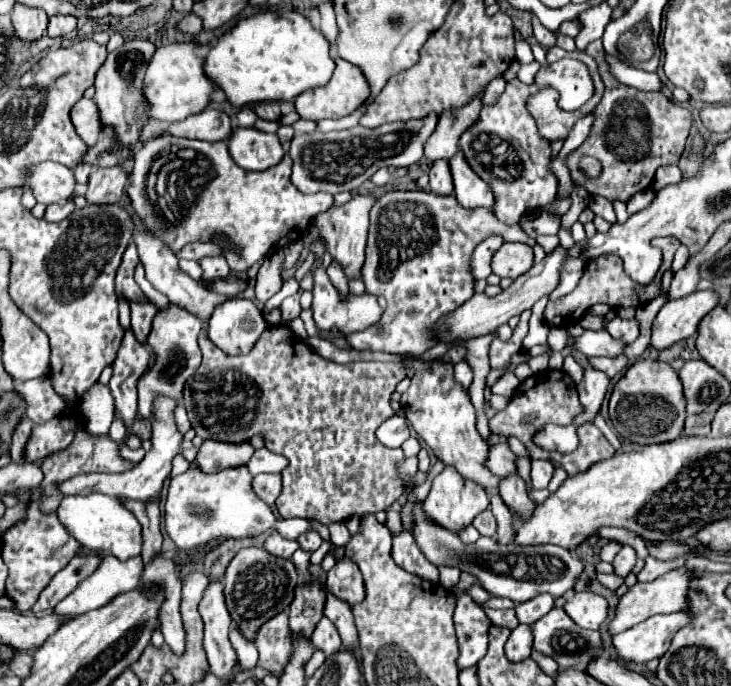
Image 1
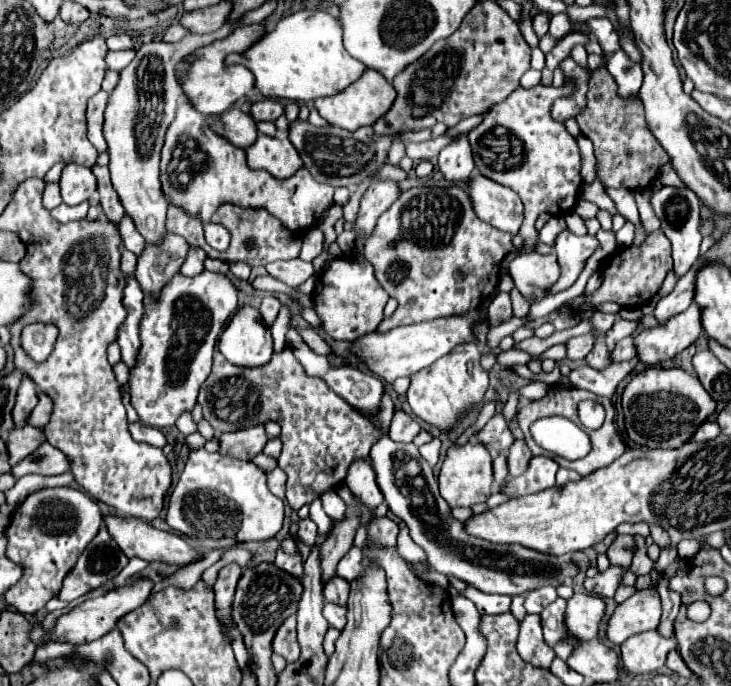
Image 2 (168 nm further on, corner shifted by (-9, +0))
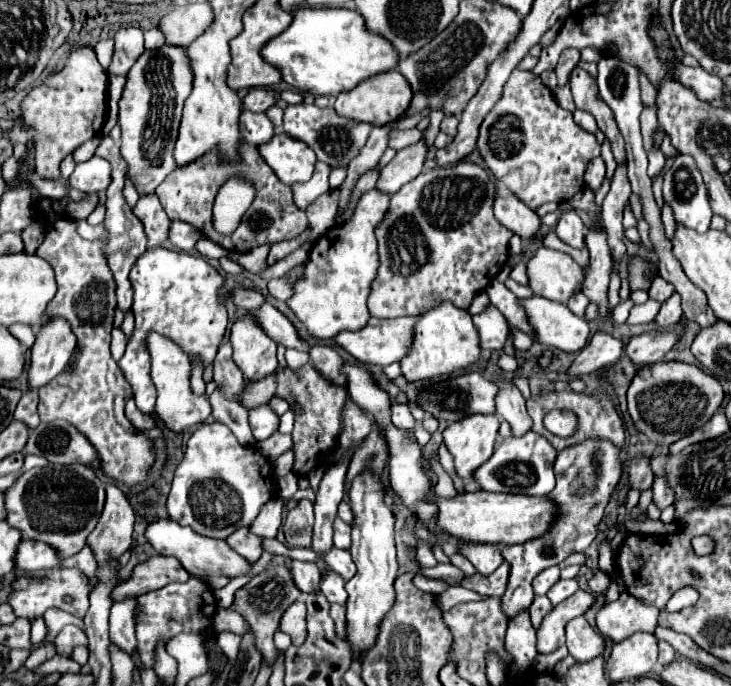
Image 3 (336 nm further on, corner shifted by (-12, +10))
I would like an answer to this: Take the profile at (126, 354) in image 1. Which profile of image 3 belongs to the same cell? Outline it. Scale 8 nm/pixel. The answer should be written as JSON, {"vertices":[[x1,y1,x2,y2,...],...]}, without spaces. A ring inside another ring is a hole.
{"vertices":[[106,135,102,139,102,143,100,143,100,147,96,149,96,155,104,157,112,165,112,183,106,189,108,201,106,201,106,219,104,219,104,229,106,229,106,239,104,239,106,249,104,249,104,253,106,253,108,267,110,267,112,277,114,277,114,283,116,283,118,307,122,311,128,311,132,307,132,287,130,287,130,281,128,281,128,273,132,269,132,261,136,261,136,257,140,257,140,253,144,253,144,249,148,245,148,235,144,231,142,221,132,213,132,207,126,203,126,199,122,195,124,177,126,177,128,165,126,165,126,161,120,155,120,145,110,135]]}

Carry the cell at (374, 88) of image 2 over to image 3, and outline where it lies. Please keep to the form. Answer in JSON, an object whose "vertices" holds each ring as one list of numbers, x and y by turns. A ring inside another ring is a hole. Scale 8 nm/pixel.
{"vertices":[[392,71,392,73,380,73,380,77,370,77,368,81,362,81,356,89,348,93,340,93,336,97,334,107,336,107,336,113,340,113,340,117,348,117,348,119,382,127,402,117,408,111,410,101,412,101,412,89,408,81,398,71]]}

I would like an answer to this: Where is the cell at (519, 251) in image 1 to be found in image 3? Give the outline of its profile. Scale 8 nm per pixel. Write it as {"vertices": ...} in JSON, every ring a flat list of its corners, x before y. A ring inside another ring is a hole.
{"vertices":[[540,247,528,261,528,277,536,295,568,303,570,297,582,291,584,269,570,255]]}

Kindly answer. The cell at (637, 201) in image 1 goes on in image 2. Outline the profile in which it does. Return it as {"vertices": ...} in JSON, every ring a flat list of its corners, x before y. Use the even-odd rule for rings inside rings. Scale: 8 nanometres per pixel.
{"vertices":[[661,187,659,191,651,191,651,205,655,215,661,221,661,229,673,245,673,273,675,277,683,277,689,267,699,257,701,233,699,233,699,199,691,189,675,189]]}

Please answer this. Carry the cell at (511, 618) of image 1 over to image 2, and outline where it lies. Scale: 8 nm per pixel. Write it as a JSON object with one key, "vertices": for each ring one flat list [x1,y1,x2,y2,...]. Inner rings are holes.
{"vertices":[[467,587,463,595,475,603,475,607,479,609,481,615,501,615,501,613,511,611,511,597,489,595,489,593,483,593,475,587]]}

